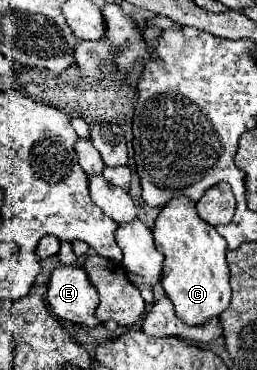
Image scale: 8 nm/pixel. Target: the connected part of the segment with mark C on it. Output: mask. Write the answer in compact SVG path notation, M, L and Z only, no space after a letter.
M178 197L162 207L154 227L154 243L164 255L162 287L174 303L176 317L186 325L204 325L210 319L218 319L232 297L224 237L198 217L190 199Z

